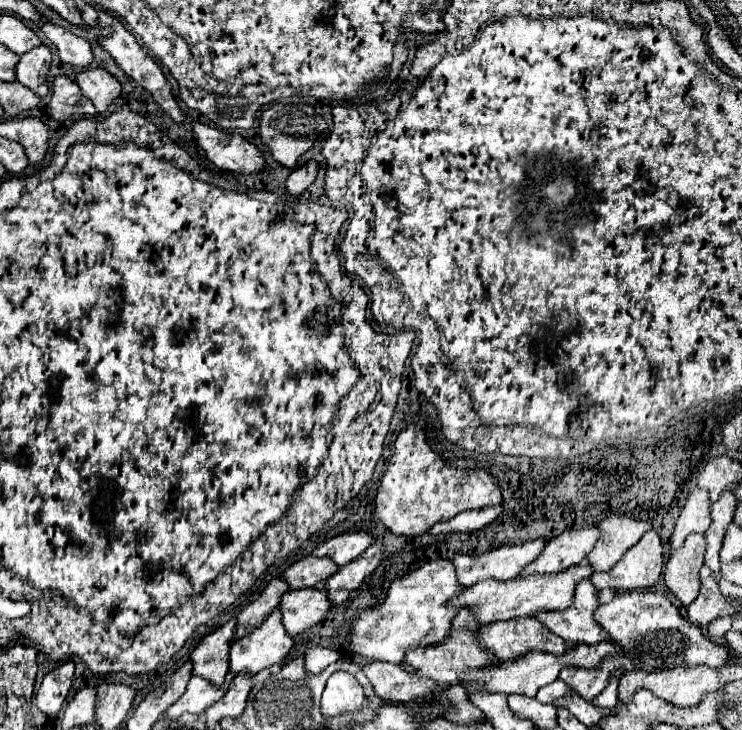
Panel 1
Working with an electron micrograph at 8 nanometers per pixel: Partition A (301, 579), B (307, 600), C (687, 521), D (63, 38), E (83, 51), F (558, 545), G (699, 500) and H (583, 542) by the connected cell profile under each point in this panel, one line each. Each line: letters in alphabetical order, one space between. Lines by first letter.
A
B
C G
D E
F H

